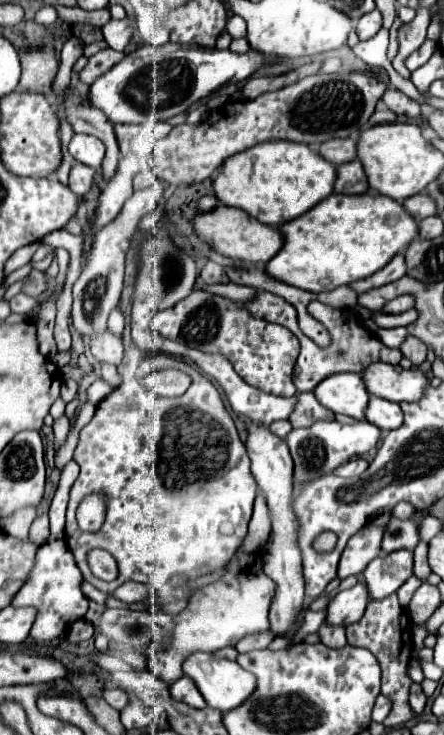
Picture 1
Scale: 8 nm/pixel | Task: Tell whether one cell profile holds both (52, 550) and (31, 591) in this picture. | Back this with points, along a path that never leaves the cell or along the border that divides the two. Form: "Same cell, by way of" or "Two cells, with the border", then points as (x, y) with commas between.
Same cell, by way of (38, 572)

